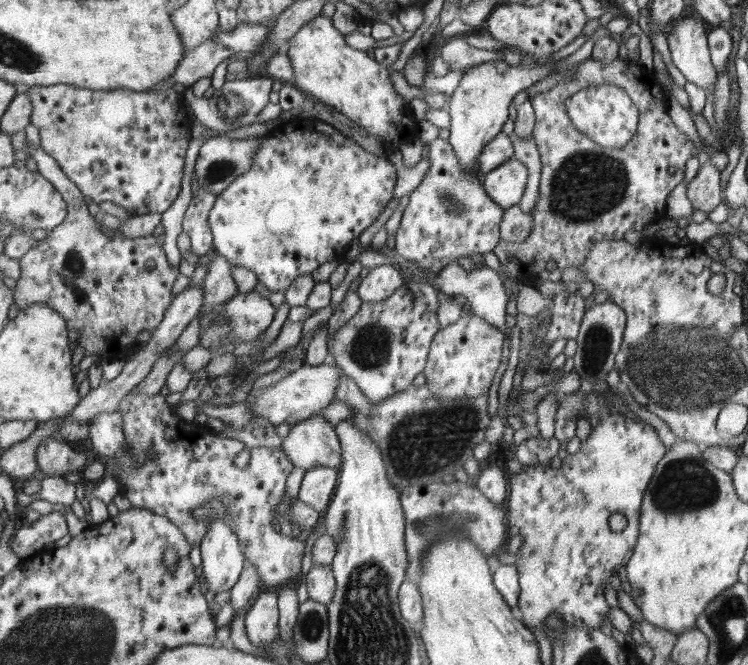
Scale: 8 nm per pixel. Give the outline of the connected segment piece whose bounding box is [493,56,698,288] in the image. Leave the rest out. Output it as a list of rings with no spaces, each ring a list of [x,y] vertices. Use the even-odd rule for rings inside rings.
[[[618,56],[610,62],[590,57],[578,65],[578,71],[570,81],[558,83],[552,89],[538,92],[531,98],[530,102],[535,112],[535,126],[532,134],[541,156],[540,196],[538,196],[534,212],[530,212],[533,219],[531,236],[524,242],[514,243],[501,240],[493,251],[501,263],[500,272],[498,272],[501,280],[510,278],[518,283],[519,288],[532,279],[535,280],[534,287],[539,279],[560,283],[564,268],[580,268],[579,266],[583,264],[592,247],[590,242],[624,240],[622,239],[624,232],[638,234],[641,229],[659,219],[660,214],[666,210],[668,195],[676,185],[684,180],[686,163],[698,154],[690,137],[680,131],[668,115],[668,98],[669,95],[656,79],[654,70],[632,65],[629,60],[622,61]],[[618,82],[623,85],[626,93],[633,99],[636,108],[640,111],[640,120],[634,138],[630,139],[626,146],[614,149],[603,147],[592,139],[586,138],[582,131],[578,131],[574,127],[574,122],[570,121],[564,103],[566,98],[578,93],[578,90],[582,88]],[[550,262],[556,264],[554,270],[546,268]]]

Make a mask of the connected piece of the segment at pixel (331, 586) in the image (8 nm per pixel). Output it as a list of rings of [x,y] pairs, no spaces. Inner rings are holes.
[[[312,565],[306,574],[306,586],[310,600],[324,603],[328,606],[337,590],[336,575],[332,565]]]

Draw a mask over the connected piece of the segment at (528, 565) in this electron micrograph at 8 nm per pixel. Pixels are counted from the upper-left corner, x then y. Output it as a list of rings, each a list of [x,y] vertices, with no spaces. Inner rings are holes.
[[[610,414],[608,418],[604,418],[602,422],[599,422],[594,428],[592,428],[587,440],[583,442],[580,449],[575,454],[567,455],[562,460],[560,468],[553,469],[547,464],[536,464],[523,466],[523,470],[520,473],[512,474],[510,477],[510,486],[512,486],[512,493],[510,494],[510,500],[507,504],[508,509],[508,521],[510,526],[514,525],[519,528],[519,534],[523,536],[523,544],[516,553],[516,568],[520,575],[520,598],[518,600],[518,609],[522,613],[521,620],[526,622],[526,625],[530,626],[530,629],[539,628],[546,633],[546,636],[550,638],[550,642],[554,644],[554,641],[572,625],[576,627],[594,627],[594,629],[600,628],[604,618],[609,617],[610,605],[606,601],[604,595],[604,585],[610,583],[610,576],[618,569],[630,562],[632,556],[634,556],[634,545],[638,542],[638,533],[641,526],[641,503],[644,501],[645,490],[648,488],[650,481],[653,480],[654,471],[657,468],[658,461],[666,454],[666,447],[660,440],[657,432],[651,424],[646,424],[644,420],[640,418],[628,418],[624,414]],[[614,513],[620,513],[626,516],[628,524],[624,530],[620,532],[610,532],[610,526],[608,526],[608,516]],[[552,612],[558,612],[564,616],[564,625],[562,628],[554,631],[546,625],[546,618],[552,614]]]

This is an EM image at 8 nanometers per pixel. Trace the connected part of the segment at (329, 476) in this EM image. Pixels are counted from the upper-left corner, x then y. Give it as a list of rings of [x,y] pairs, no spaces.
[[[328,466],[305,471],[296,499],[318,512],[326,510],[336,492],[339,476],[339,468],[334,469]]]

